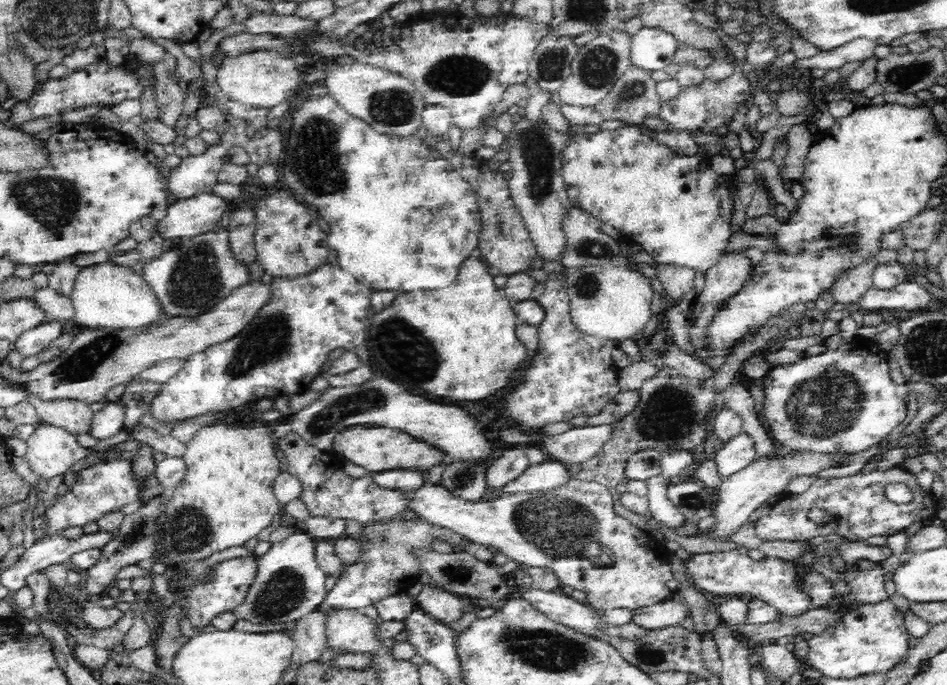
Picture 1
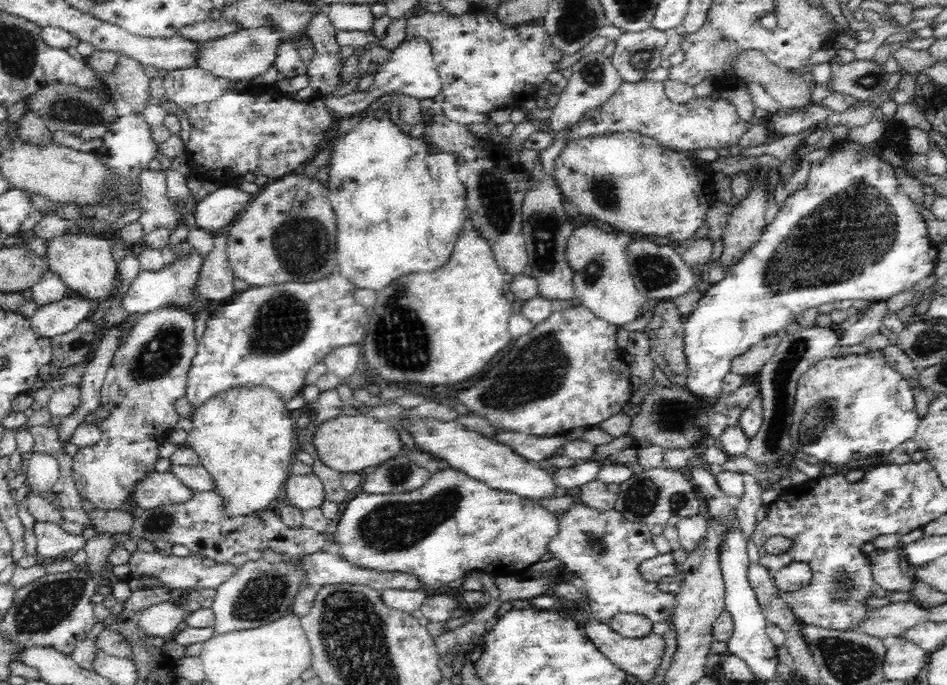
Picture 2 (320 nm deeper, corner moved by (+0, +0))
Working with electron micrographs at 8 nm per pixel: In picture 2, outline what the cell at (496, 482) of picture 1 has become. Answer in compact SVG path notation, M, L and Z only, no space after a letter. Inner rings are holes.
M500 431L494 440L508 445L522 459L534 464L560 455L560 450L568 442L566 434L540 437L506 431Z

